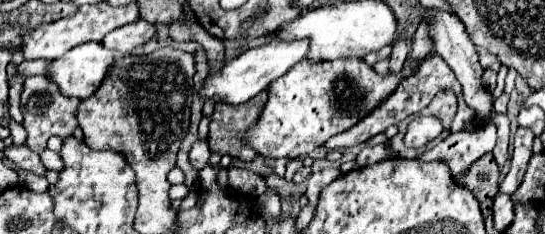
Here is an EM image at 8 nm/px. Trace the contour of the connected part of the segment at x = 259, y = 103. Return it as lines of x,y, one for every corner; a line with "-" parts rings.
262,92
254,98
252,106
216,106
210,118
210,152
220,156
232,156
240,162
252,162
256,158
254,150
242,146
240,134
246,132
256,120
266,102
268,94

